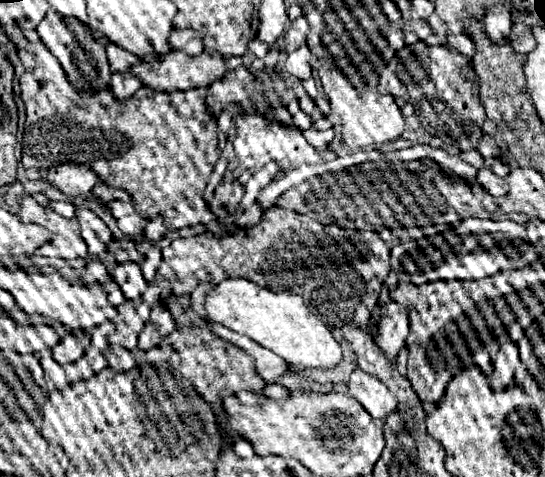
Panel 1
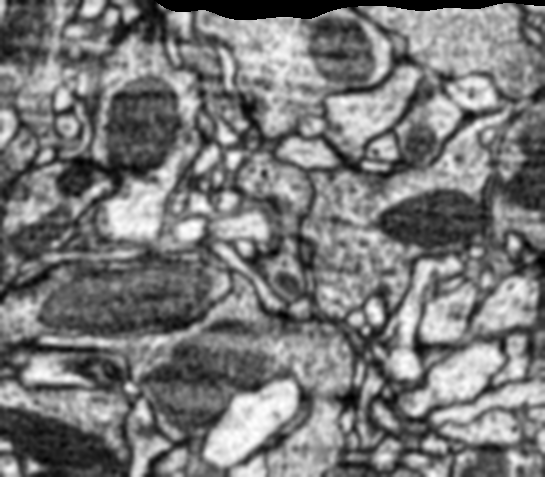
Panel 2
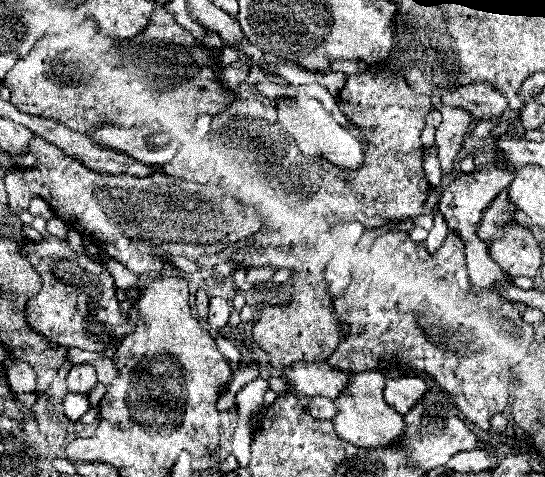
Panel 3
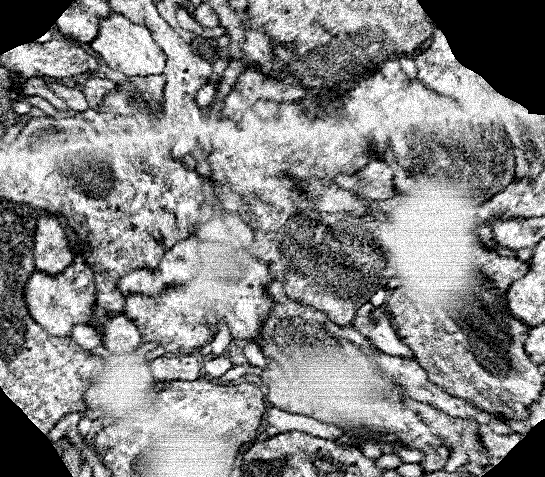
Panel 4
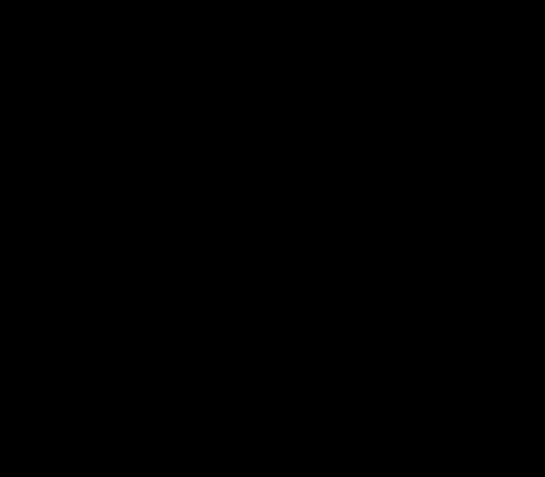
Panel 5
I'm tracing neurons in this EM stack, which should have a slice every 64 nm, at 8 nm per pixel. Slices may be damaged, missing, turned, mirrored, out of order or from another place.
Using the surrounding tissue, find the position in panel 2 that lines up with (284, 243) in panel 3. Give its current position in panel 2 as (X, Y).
(255, 271)

